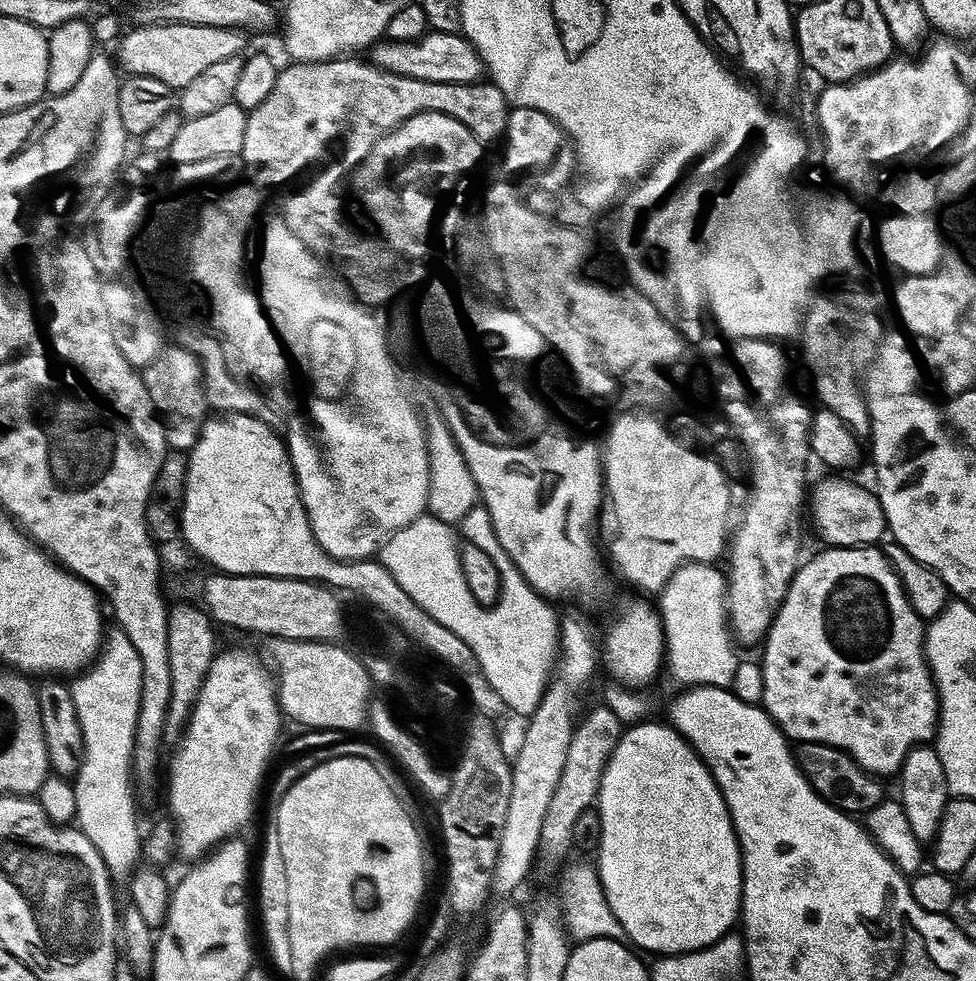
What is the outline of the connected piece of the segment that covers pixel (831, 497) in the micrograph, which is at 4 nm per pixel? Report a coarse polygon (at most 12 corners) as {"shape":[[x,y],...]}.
{"shape":[[848,480],[811,489],[828,548],[871,548],[889,535],[879,495]]}

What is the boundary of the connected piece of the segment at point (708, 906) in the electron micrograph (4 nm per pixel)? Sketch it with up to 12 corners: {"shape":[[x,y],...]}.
{"shape":[[667,723],[602,778],[600,881],[637,949],[737,927],[740,840]]}

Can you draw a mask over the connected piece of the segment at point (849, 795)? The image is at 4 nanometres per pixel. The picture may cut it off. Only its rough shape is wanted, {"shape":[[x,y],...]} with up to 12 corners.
{"shape":[[797,743],[796,764],[823,800],[849,814],[883,804],[877,777],[850,754]]}

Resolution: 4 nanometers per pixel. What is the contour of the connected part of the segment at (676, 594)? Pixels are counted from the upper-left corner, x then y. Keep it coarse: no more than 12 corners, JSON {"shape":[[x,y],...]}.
{"shape":[[687,564],[659,593],[666,672],[731,689],[729,577]]}

